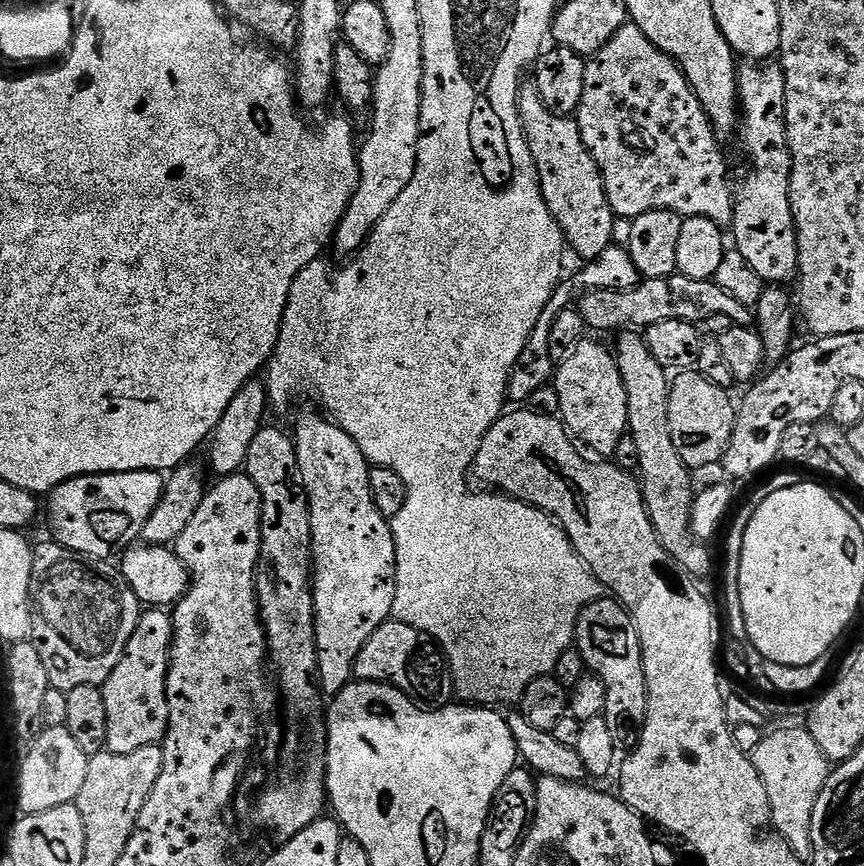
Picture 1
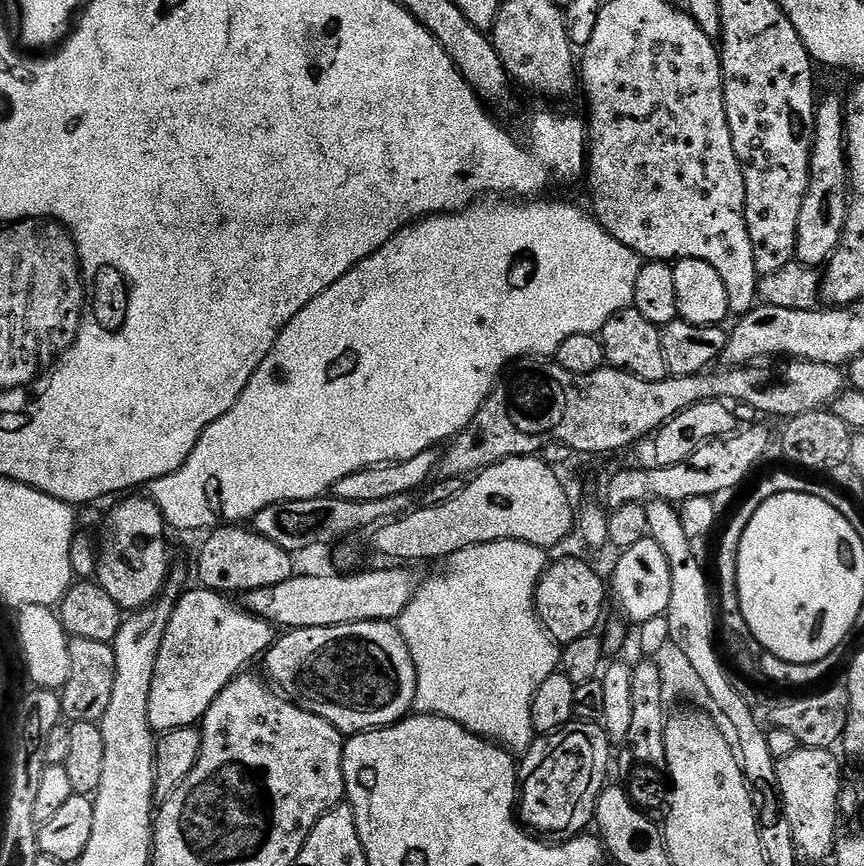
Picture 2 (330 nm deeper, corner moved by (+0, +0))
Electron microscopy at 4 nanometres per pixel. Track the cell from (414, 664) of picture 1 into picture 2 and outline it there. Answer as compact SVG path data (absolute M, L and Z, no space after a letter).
M391 620L293 628L273 643L262 663L268 667L267 679L273 685L283 689L301 708L326 718L345 734L389 728L405 719L416 703L414 658Z

